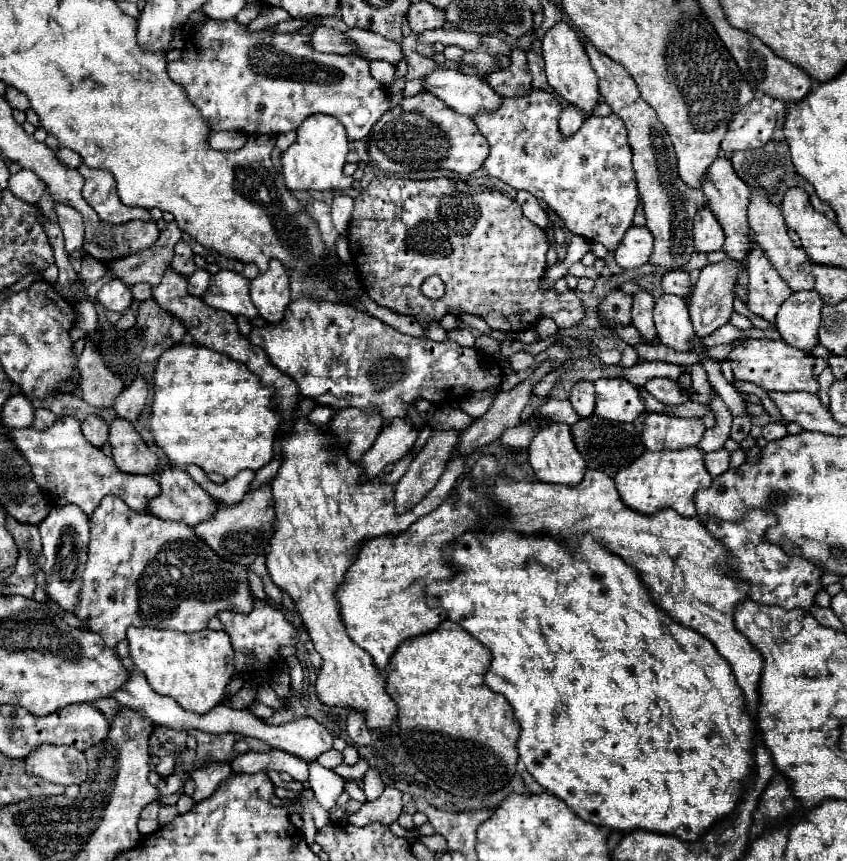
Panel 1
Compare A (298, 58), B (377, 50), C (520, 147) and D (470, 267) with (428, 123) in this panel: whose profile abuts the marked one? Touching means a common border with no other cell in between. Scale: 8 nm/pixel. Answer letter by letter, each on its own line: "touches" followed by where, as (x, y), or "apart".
A: touches (376, 122)
B: apart
C: touches (485, 138)
D: touches (392, 175)

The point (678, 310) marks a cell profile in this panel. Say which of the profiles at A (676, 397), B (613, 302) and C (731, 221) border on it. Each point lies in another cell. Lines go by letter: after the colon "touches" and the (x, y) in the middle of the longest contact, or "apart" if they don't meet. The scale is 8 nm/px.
A: apart
B: apart
C: apart

